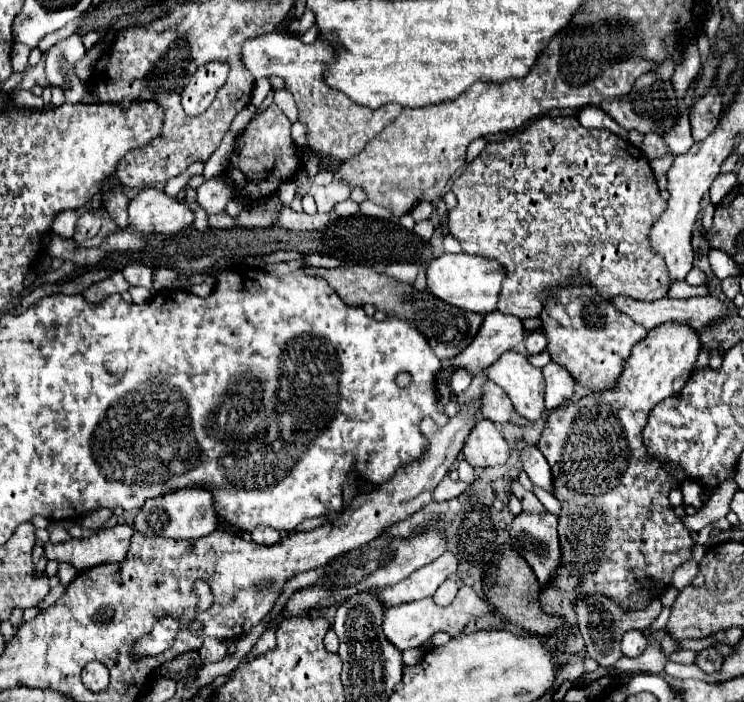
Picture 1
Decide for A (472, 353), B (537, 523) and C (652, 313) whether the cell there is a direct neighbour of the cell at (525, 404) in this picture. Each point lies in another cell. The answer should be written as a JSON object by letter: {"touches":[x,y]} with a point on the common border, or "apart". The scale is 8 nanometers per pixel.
{"A":{"touches":[499,357]},"B":"apart","C":"apart"}

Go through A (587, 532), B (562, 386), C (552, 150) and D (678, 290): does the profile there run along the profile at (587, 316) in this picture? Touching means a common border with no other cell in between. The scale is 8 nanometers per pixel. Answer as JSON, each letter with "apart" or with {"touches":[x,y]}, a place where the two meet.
{"A":{"touches":[623,368]},"B":{"touches":[565,369]},"C":{"touches":[595,290]},"D":"apart"}

